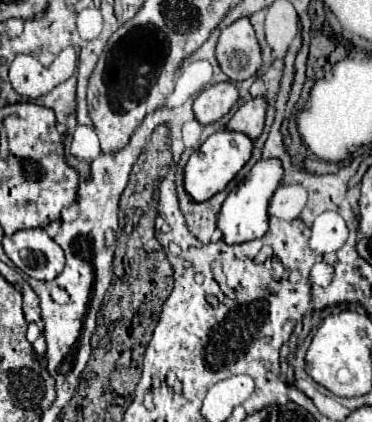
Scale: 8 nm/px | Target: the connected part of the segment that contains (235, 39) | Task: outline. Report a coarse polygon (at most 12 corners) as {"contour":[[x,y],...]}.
{"contour":[[248,18],[222,30],[216,60],[230,80],[248,80],[262,58]]}

